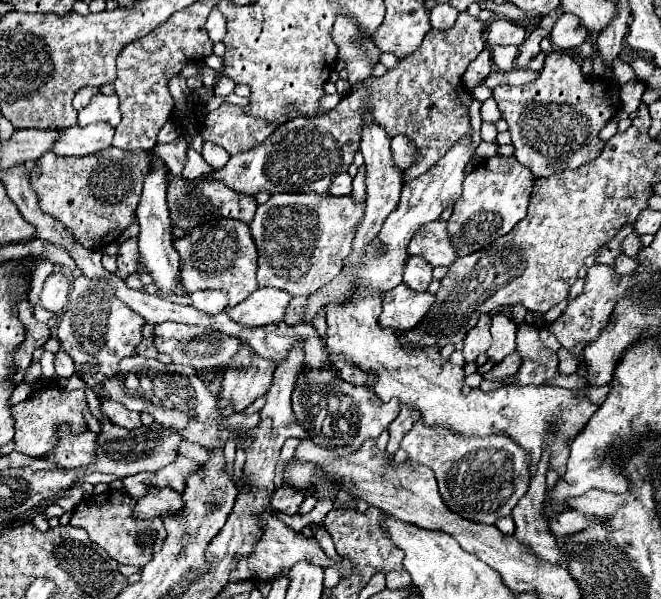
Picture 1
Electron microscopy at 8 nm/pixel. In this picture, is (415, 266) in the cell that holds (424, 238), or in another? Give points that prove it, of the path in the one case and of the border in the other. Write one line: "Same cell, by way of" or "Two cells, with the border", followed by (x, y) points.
Two cells, with the border (410, 255), (421, 256), (421, 258), (424, 258), (429, 264), (431, 264), (431, 266), (434, 267)

